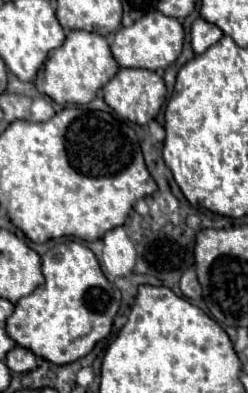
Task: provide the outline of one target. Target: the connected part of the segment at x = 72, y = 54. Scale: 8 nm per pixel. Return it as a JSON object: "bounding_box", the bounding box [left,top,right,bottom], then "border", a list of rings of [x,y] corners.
{"bounding_box":[36,31,118,105],"border":[[[70,31],[64,45],[48,53],[48,59],[36,77],[36,89],[60,105],[84,105],[96,97],[98,89],[102,89],[116,75],[116,71],[118,65],[102,35],[88,31]]]}

